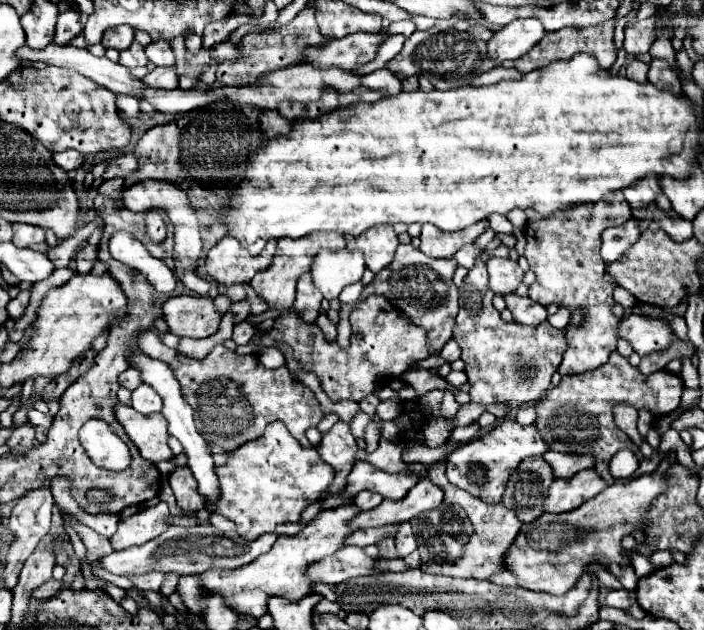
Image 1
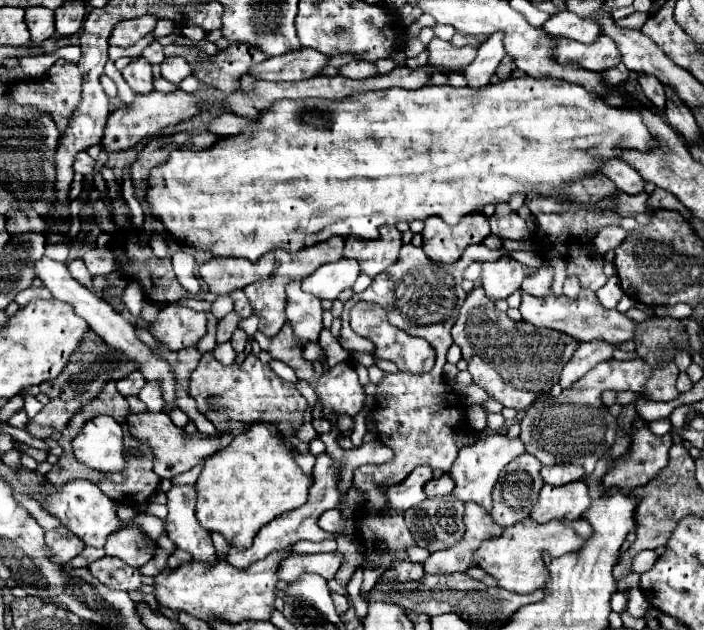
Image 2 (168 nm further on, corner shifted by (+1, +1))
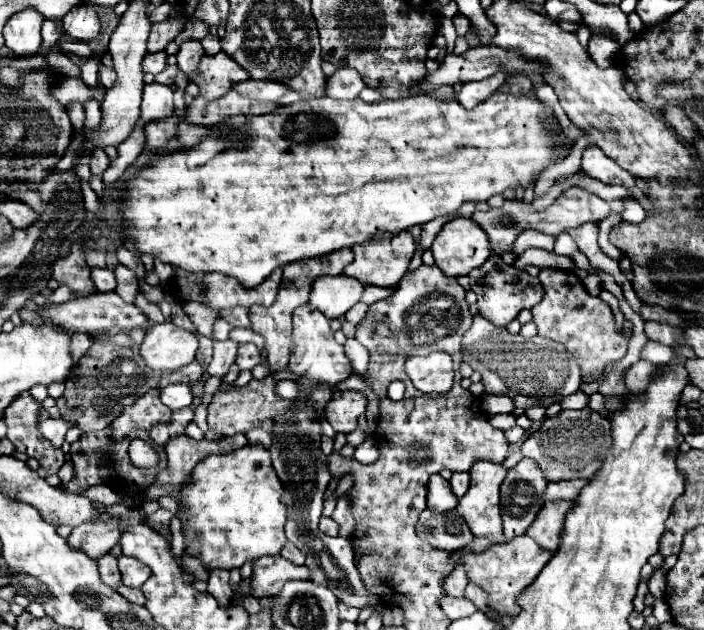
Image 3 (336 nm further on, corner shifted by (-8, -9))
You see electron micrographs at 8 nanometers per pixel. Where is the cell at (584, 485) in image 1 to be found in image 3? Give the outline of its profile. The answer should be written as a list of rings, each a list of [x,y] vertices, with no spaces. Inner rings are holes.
[[[569,500],[545,502],[541,512],[537,514],[537,520],[529,526],[527,536],[531,536],[541,548],[555,552],[561,544],[563,524],[571,508],[573,508],[573,502]]]

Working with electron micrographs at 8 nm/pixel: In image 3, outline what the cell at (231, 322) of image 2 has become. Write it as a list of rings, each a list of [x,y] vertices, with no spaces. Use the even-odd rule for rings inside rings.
[[[223,340],[223,342],[215,342],[213,344],[213,360],[207,368],[207,372],[211,376],[217,376],[217,378],[223,378],[225,372],[229,370],[229,366],[235,362],[235,356],[237,356],[237,342],[233,340]]]

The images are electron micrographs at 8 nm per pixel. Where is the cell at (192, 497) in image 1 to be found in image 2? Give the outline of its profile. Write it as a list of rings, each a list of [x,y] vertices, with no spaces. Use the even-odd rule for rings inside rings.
[[[172,486],[166,492],[168,498],[168,516],[164,528],[174,544],[182,550],[188,550],[196,562],[214,566],[218,562],[216,550],[212,546],[210,534],[200,526],[196,518],[196,490],[194,486]]]

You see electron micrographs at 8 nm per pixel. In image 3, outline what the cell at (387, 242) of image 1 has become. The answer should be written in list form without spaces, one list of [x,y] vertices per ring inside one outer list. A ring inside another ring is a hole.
[[[399,232],[393,236],[381,236],[377,240],[369,240],[369,244],[353,246],[355,260],[343,270],[347,276],[357,276],[365,286],[381,286],[381,288],[393,288],[399,284],[399,280],[409,270],[409,262],[415,254],[415,240],[409,232]]]

